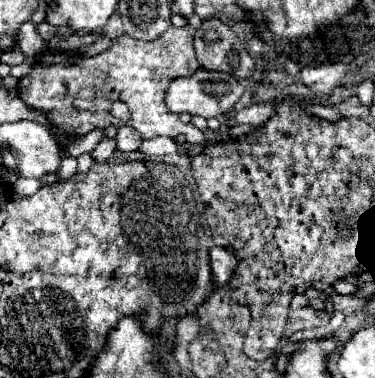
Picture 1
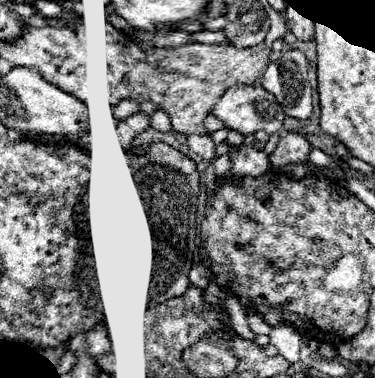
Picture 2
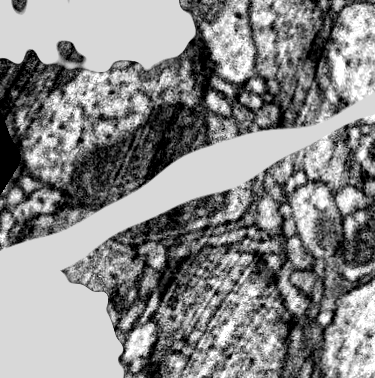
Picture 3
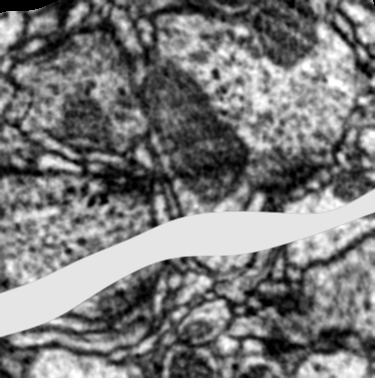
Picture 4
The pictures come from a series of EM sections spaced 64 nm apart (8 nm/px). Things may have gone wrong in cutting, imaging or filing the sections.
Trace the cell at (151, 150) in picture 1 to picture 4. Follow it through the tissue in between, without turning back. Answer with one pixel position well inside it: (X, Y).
(196, 284)

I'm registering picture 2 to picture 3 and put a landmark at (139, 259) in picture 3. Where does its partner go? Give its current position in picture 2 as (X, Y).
(201, 286)

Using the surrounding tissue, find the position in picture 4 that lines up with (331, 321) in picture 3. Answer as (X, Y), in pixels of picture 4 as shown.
(110, 362)

